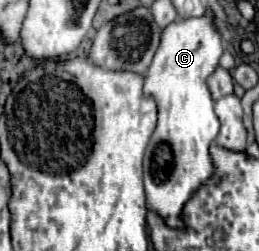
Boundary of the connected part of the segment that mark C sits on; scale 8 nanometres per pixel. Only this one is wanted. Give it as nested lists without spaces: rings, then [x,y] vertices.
[[[210,16],[172,22],[170,26],[166,26],[162,30],[160,46],[156,50],[156,56],[150,64],[146,80],[144,80],[144,94],[152,96],[158,104],[158,126],[150,138],[150,146],[146,148],[146,154],[144,154],[146,206],[148,206],[148,210],[156,212],[170,228],[184,228],[182,210],[184,210],[186,202],[216,172],[208,148],[214,142],[214,138],[218,136],[220,122],[214,114],[214,100],[208,92],[206,78],[218,68],[218,60],[220,60],[222,52],[224,52],[222,36]]]

